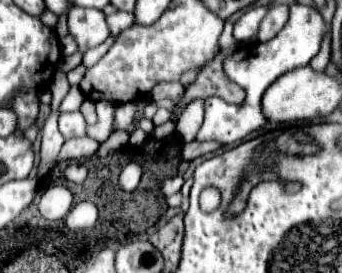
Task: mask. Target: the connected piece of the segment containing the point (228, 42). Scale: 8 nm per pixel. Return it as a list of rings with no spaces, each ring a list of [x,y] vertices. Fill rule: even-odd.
[[[226,21],[224,33],[220,35],[220,43],[218,43],[218,51],[228,51],[228,49],[236,49],[236,39],[232,37],[232,23]]]

